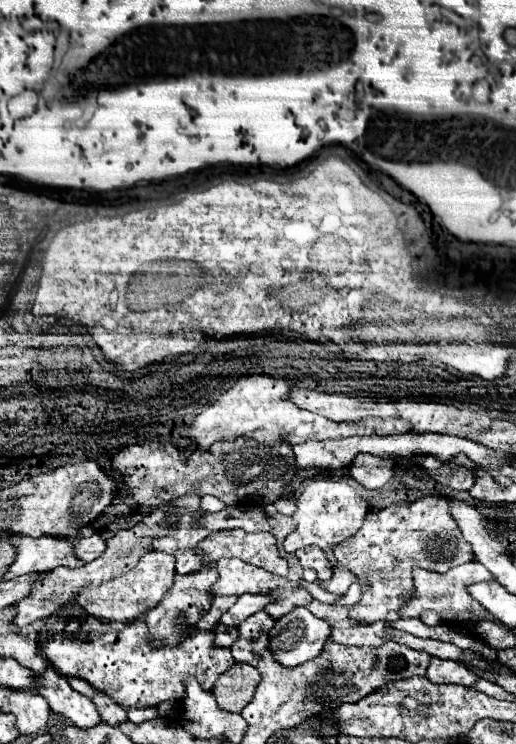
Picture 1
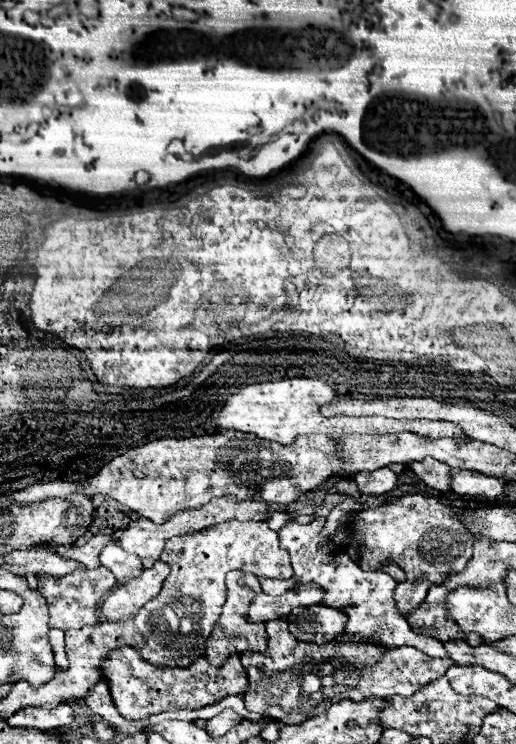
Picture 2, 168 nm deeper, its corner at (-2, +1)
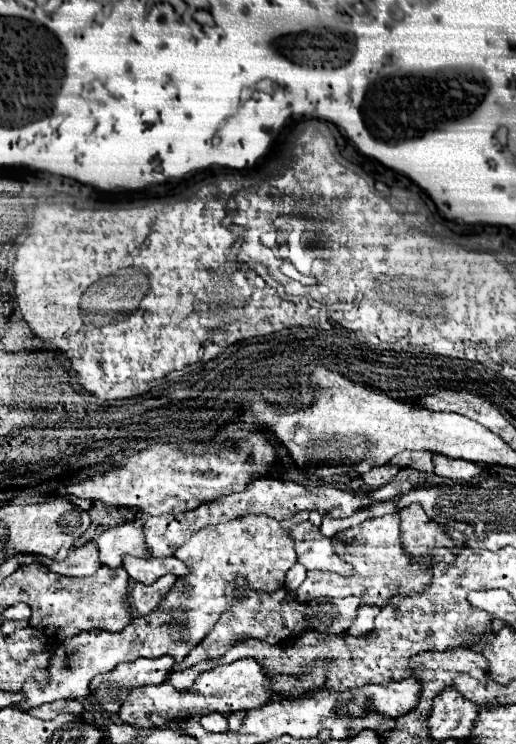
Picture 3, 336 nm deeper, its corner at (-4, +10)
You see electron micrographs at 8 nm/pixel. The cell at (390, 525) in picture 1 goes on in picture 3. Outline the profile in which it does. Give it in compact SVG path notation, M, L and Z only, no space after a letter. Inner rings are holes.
M410 504L400 510L400 538L410 556L416 560L422 560L424 554L436 546L444 546L450 550L464 548L462 534L454 532L454 536L448 536L442 526L432 522L422 506ZM442 540L442 542L440 542Z

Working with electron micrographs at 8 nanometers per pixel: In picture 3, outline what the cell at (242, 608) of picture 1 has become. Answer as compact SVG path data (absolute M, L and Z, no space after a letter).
M382 516L382 518L370 518L358 526L346 528L342 532L336 532L334 548L342 560L352 564L350 576L340 576L336 572L328 570L308 570L306 580L296 590L296 596L300 602L310 602L318 596L326 598L346 598L346 596L358 596L370 606L386 606L390 598L402 596L402 594L420 594L430 586L432 578L432 566L436 564L454 564L456 554L446 548L436 548L428 554L428 562L414 562L410 554L406 554L402 542L400 542L400 522L398 516Z

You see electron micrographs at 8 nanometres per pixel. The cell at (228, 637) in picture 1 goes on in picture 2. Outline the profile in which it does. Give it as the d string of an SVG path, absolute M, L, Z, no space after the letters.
M230 571L226 575L228 599L226 599L222 615L220 615L220 619L218 619L216 627L212 629L212 635L208 637L208 643L206 643L206 659L212 665L216 665L216 667L220 667L222 663L226 663L226 659L228 659L230 653L264 651L266 649L266 641L268 641L264 623L248 623L248 621L244 621L244 615L248 611L248 603L252 603L252 599L254 599L254 591L248 589L248 587L244 587L244 585L238 585L238 577L240 577L240 571Z

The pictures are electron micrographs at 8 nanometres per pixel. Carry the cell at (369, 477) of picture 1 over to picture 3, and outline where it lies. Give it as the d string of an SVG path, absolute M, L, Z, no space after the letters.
M378 466L378 468L372 468L370 472L366 472L362 476L362 480L364 480L364 484L368 484L372 488L380 488L380 486L388 484L396 476L398 470L400 470L398 466Z

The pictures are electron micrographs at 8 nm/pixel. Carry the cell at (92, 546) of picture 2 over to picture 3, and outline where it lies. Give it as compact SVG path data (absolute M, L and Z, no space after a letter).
M124 522L116 528L110 528L102 532L94 542L100 548L100 562L104 566L116 568L122 566L124 556L136 556L136 558L152 558L146 542L144 542L144 530L142 526L134 522Z

